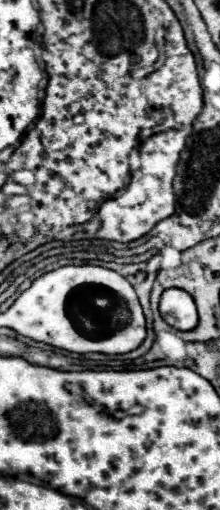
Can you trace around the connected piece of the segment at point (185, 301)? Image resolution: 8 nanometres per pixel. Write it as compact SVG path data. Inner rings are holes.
M168 288L160 298L160 314L176 330L192 330L198 324L196 304L186 290Z

